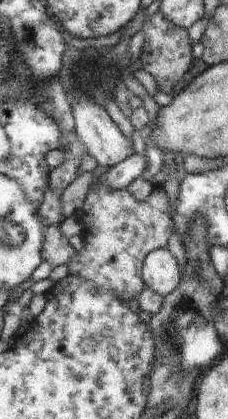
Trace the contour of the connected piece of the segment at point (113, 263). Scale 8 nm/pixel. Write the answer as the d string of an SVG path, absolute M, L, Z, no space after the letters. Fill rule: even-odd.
M101 183L86 195L83 206L75 210L74 215L82 225L81 236L85 245L81 251L75 252L67 264L69 274L73 277L83 277L99 288L113 291L121 301L129 302L133 297L138 296L145 287L141 273L145 257L153 250L166 248L174 230L169 199L165 195L165 190L153 190L145 201L137 201L127 189L113 191L105 183Z

